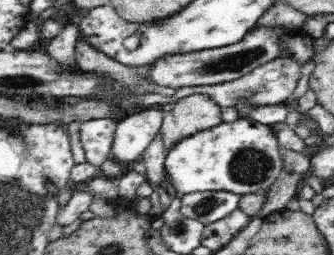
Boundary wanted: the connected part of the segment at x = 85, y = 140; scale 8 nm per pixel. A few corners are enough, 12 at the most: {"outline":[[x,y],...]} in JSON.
{"outline":[[84,122],[80,140],[86,161],[101,166],[110,158],[115,125]]}

